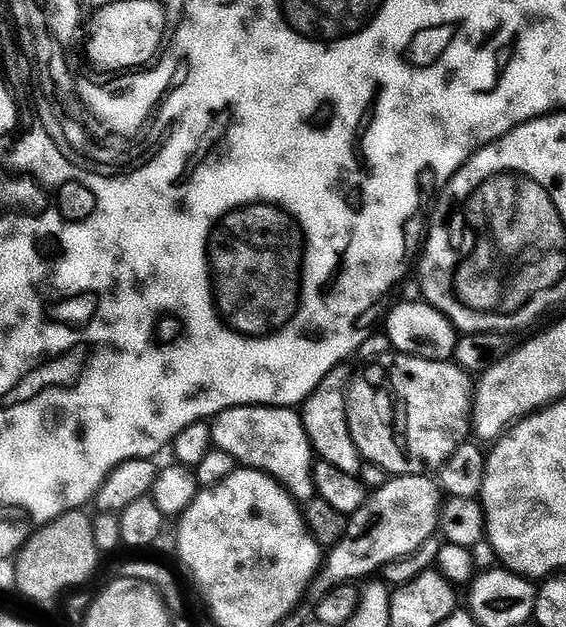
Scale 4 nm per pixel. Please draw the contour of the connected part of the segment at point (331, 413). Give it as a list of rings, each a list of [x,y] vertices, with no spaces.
[[[349,366],[333,367],[316,385],[313,393],[301,404],[302,424],[308,433],[310,446],[319,460],[328,465],[336,465],[340,473],[348,473],[355,477],[361,476],[363,458],[356,449],[356,441],[352,441],[352,429],[348,429],[348,405],[346,393],[352,382],[352,371]]]

